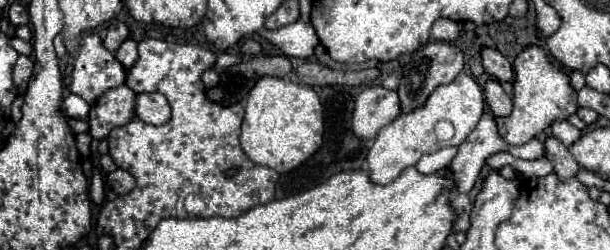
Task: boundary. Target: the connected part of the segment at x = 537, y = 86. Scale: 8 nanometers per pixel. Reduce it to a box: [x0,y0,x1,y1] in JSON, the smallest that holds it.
[495,45,577,145]

